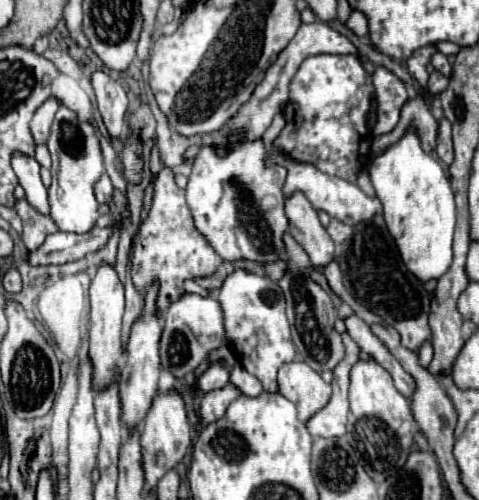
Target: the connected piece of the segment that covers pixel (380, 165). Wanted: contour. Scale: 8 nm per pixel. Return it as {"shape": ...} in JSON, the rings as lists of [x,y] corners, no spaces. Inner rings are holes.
{"shape":[[[408,131],[384,155],[372,159],[368,173],[384,209],[386,227],[408,271],[422,283],[442,277],[452,263],[452,235],[456,225],[454,193],[442,165],[424,153],[418,135]]]}

